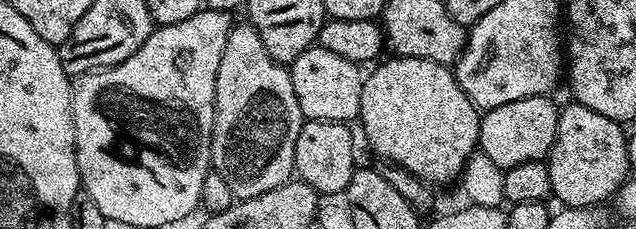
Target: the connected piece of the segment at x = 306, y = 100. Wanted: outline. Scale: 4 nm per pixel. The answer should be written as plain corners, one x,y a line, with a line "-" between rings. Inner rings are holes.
318,44
310,46
297,60
289,64
293,92
297,92
297,104
301,104
304,119
316,122
345,122
358,119
361,108
361,88
363,87
364,71
356,63
345,60
345,56
336,56
329,48
321,48

